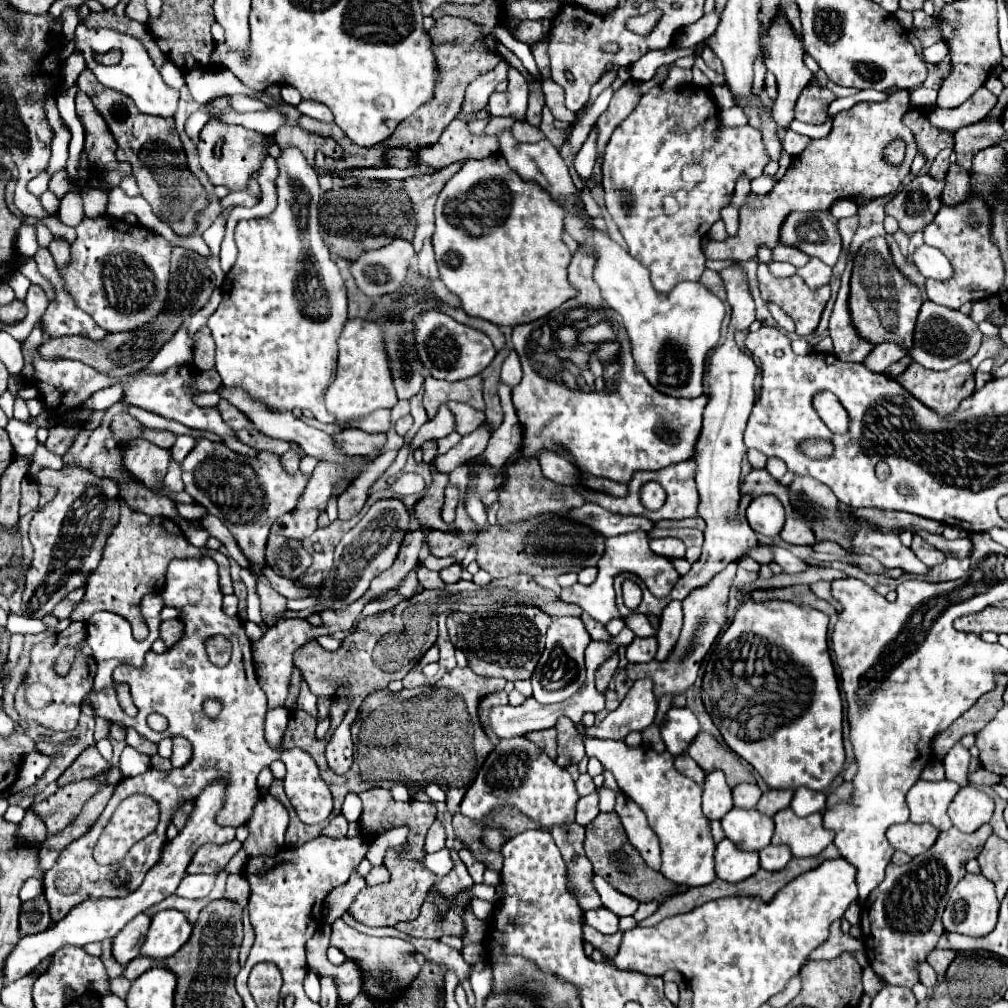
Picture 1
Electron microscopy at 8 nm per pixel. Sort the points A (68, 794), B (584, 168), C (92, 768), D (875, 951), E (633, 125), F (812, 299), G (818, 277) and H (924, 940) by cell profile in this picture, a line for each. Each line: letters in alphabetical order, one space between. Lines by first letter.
A
B
C
D H
E
F
G

